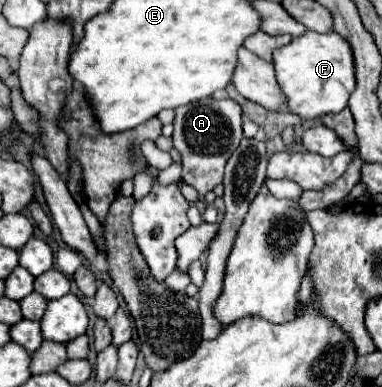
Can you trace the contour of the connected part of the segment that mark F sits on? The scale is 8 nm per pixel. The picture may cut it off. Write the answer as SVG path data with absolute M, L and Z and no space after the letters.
M305 32L293 38L291 44L275 50L273 64L277 82L283 94L289 98L289 110L305 120L319 118L323 114L339 112L347 108L349 96L355 90L355 58L347 38L331 32Z

